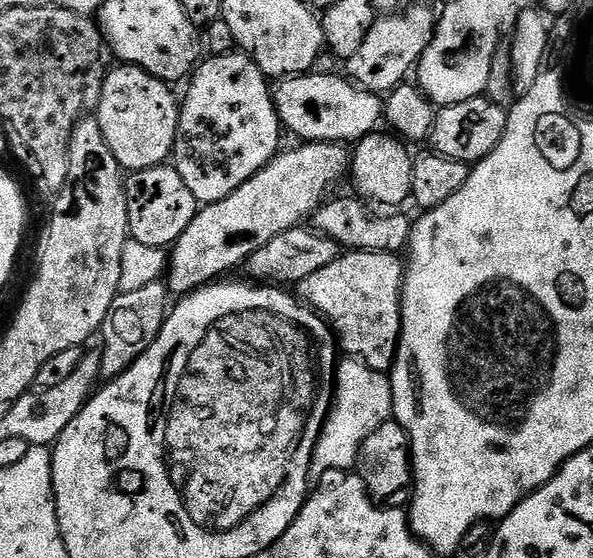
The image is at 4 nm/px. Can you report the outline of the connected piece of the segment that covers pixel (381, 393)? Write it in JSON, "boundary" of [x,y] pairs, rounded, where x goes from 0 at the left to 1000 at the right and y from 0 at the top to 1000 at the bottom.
{"boundary":[[[577,643],[565,661],[558,722],[562,733],[541,767],[541,783],[533,783],[528,797],[524,846],[535,857],[551,846],[585,846],[600,833],[605,799],[663,746],[663,683],[651,668],[626,663],[610,645]]]}

